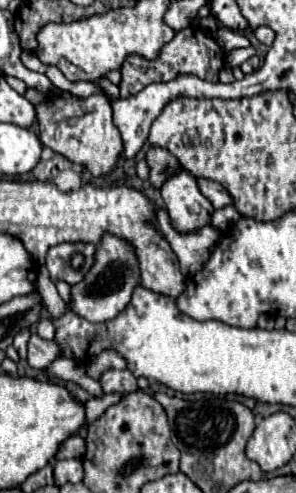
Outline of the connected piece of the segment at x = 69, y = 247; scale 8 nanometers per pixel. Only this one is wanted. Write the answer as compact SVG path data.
M78 241L78 243L58 243L58 245L50 247L48 253L46 253L46 267L50 271L52 281L62 279L62 281L66 281L70 285L78 283L90 271L92 259L94 259L94 251L96 251L94 243L82 243L82 241Z

